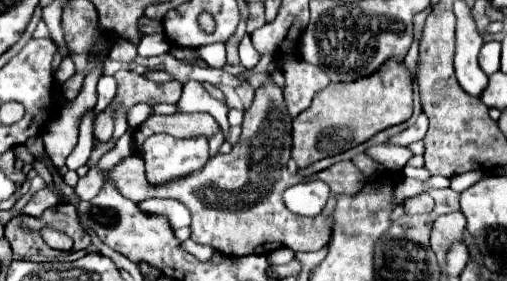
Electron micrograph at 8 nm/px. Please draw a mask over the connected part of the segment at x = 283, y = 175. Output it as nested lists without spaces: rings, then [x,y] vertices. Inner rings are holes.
[[[268,77],[258,89],[252,107],[244,113],[242,135],[238,143],[226,155],[210,157],[208,163],[190,175],[168,181],[164,185],[148,183],[144,175],[142,157],[134,155],[118,163],[110,177],[118,183],[118,191],[126,193],[128,199],[140,203],[150,197],[174,197],[180,199],[192,213],[192,241],[212,245],[226,257],[242,255],[268,255],[280,247],[292,251],[320,251],[332,233],[330,215],[336,207],[336,195],[356,195],[364,187],[364,175],[352,161],[340,161],[330,169],[303,178],[296,173],[290,175],[286,163],[290,159],[292,145],[292,115],[286,111],[282,89]],[[302,179],[321,179],[330,185],[332,197],[326,209],[316,217],[302,217],[288,211],[282,201],[282,193],[302,182]]]

